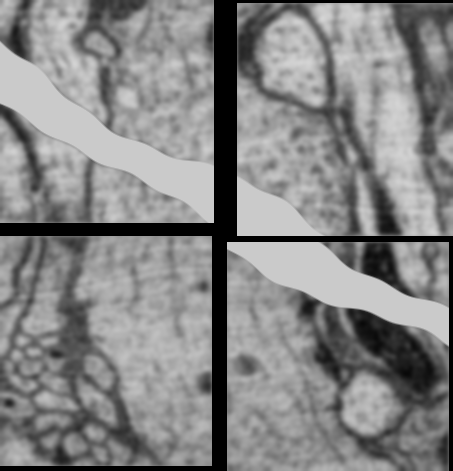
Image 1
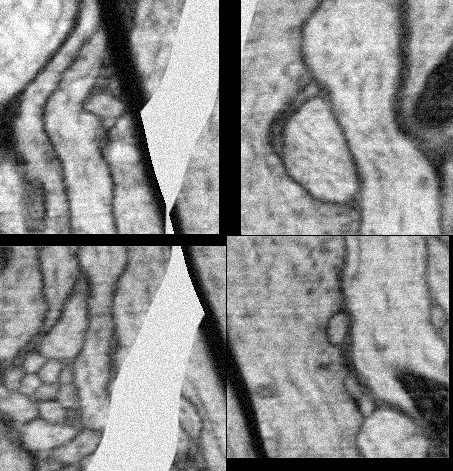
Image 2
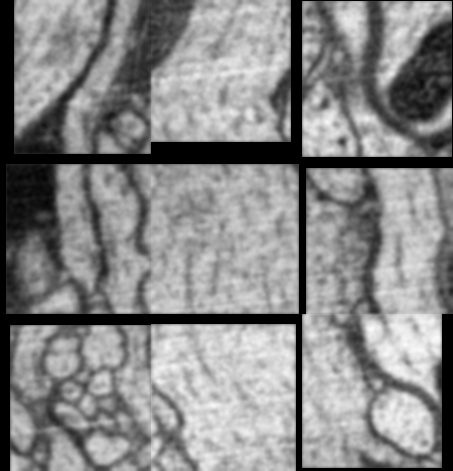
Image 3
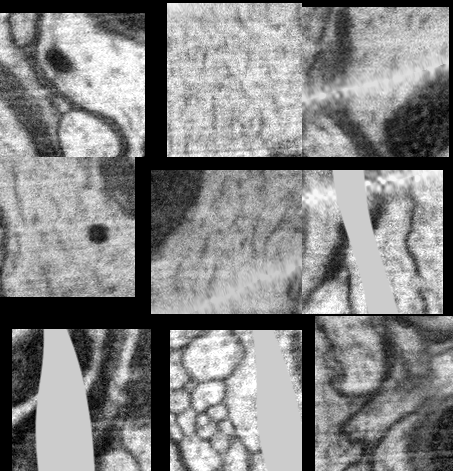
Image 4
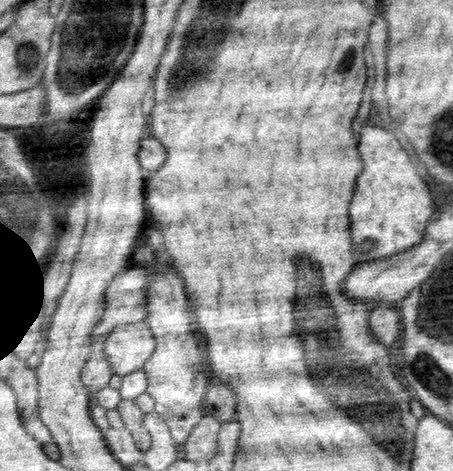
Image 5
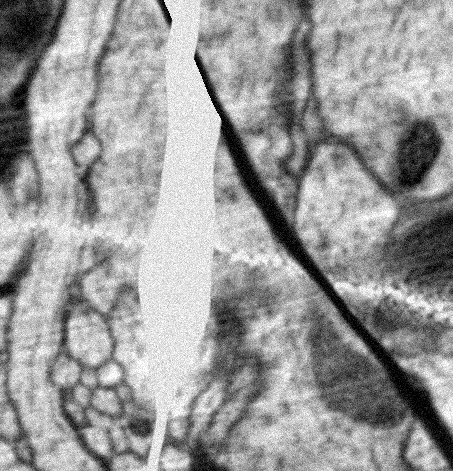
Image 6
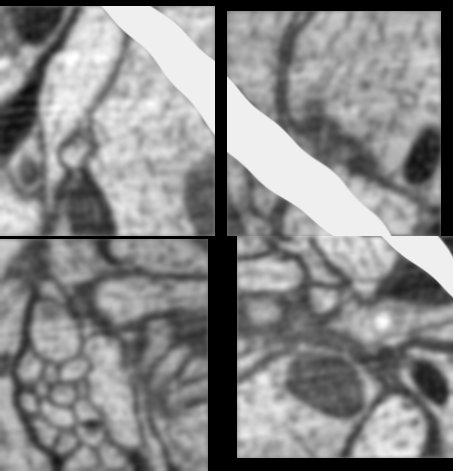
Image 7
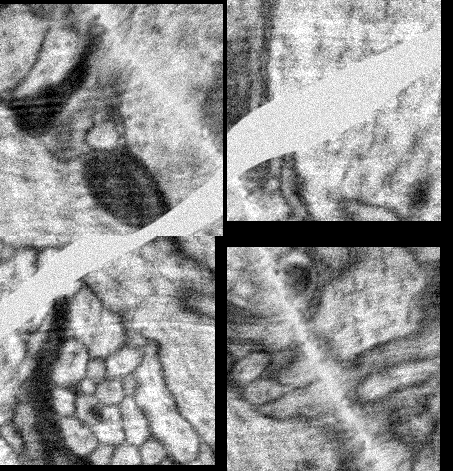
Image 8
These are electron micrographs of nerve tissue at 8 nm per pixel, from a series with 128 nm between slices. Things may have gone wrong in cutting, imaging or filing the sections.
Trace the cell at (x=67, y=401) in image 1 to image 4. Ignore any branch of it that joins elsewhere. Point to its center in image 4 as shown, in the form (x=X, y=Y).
(x=204, y=460)

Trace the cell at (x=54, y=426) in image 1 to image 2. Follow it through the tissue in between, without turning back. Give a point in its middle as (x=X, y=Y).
(x=86, y=443)

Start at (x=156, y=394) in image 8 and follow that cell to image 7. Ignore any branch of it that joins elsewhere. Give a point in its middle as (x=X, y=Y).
(x=111, y=393)

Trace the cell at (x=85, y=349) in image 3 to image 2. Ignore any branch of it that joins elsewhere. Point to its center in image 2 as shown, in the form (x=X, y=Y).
(x=64, y=342)

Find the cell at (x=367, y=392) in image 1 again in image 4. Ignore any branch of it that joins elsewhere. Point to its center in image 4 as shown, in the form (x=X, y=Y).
(x=91, y=147)

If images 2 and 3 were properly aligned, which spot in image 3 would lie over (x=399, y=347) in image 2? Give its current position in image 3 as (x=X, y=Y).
(x=415, y=317)

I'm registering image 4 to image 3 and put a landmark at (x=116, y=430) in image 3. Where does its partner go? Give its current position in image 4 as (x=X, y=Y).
(x=220, y=444)

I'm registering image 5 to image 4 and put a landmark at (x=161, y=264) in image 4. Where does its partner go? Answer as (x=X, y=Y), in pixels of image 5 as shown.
(x=210, y=103)

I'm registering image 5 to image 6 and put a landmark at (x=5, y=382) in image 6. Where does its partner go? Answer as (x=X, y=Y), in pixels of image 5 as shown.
(x=36, y=379)

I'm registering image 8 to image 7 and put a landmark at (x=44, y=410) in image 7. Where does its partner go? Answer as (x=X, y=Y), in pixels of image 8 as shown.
(x=85, y=416)

